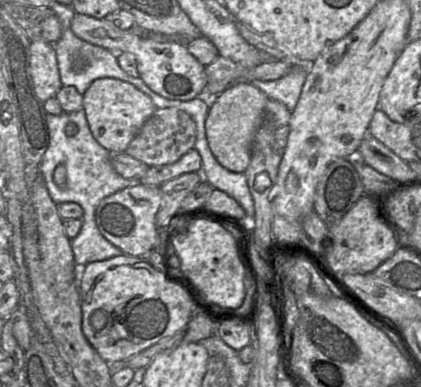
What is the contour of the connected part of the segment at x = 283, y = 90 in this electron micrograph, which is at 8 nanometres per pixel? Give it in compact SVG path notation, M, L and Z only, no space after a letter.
M292 65L293 68L284 76L269 81L252 80L250 83L263 92L269 99L281 102L291 112L294 110L304 84L308 65Z

